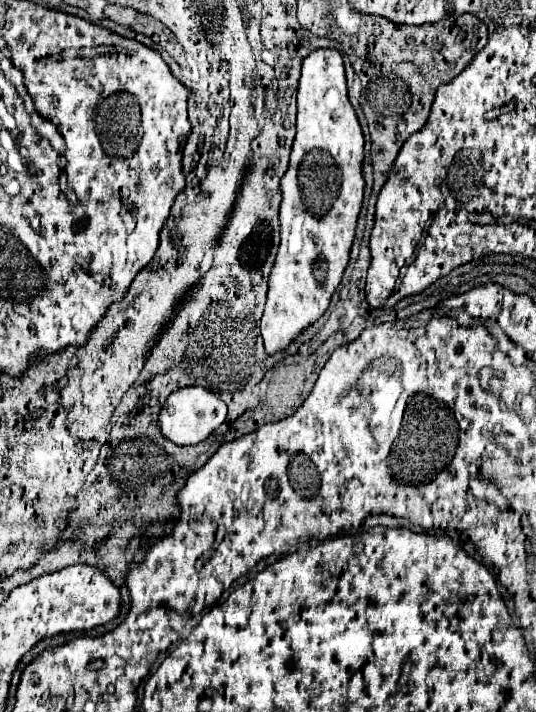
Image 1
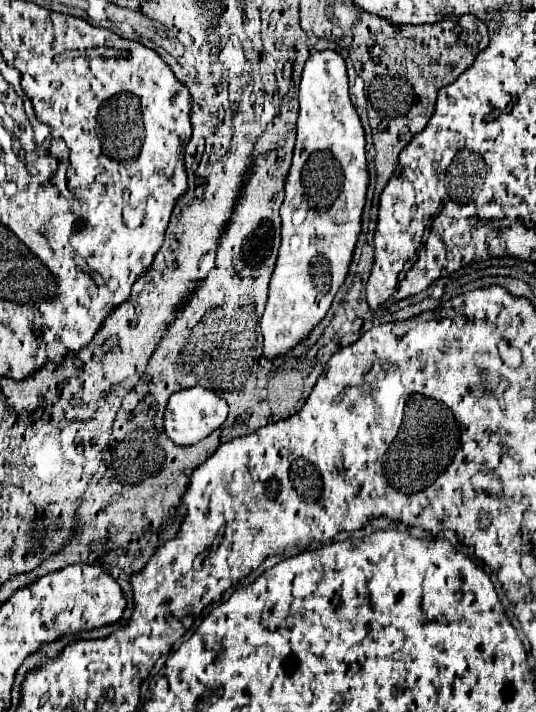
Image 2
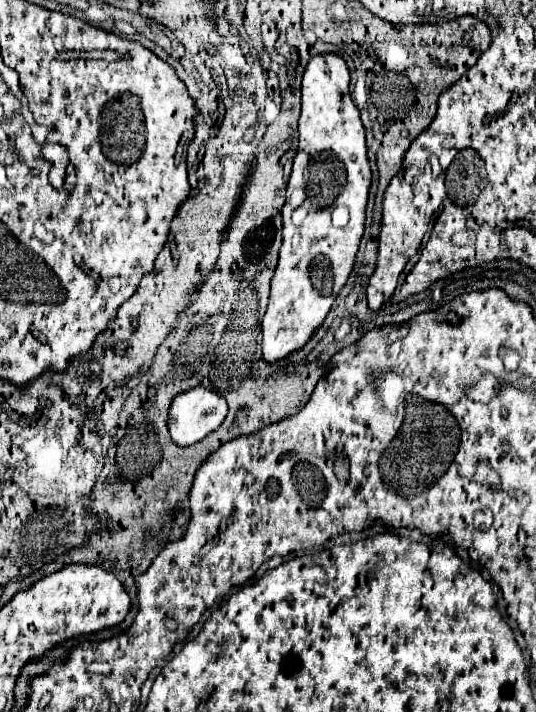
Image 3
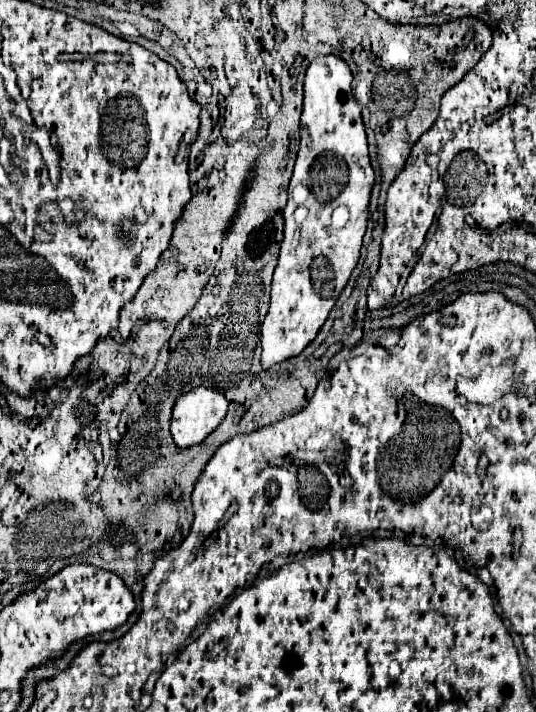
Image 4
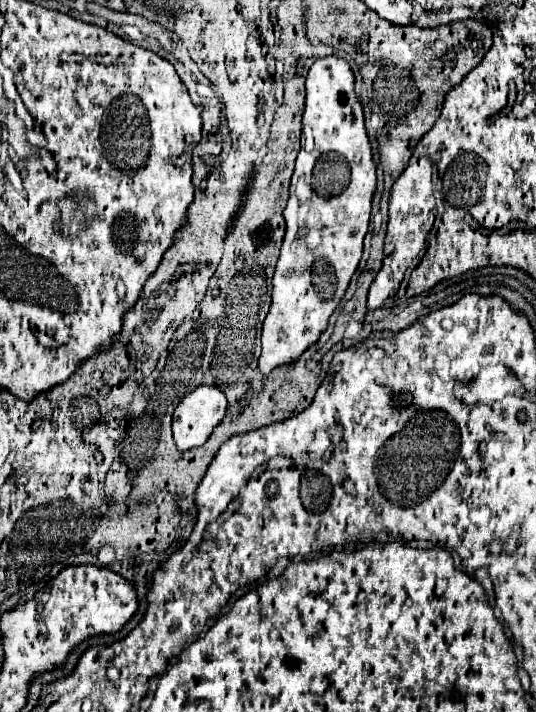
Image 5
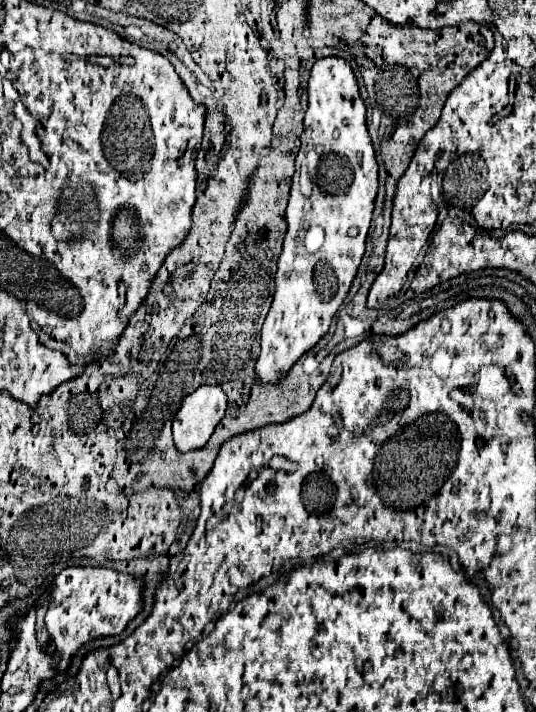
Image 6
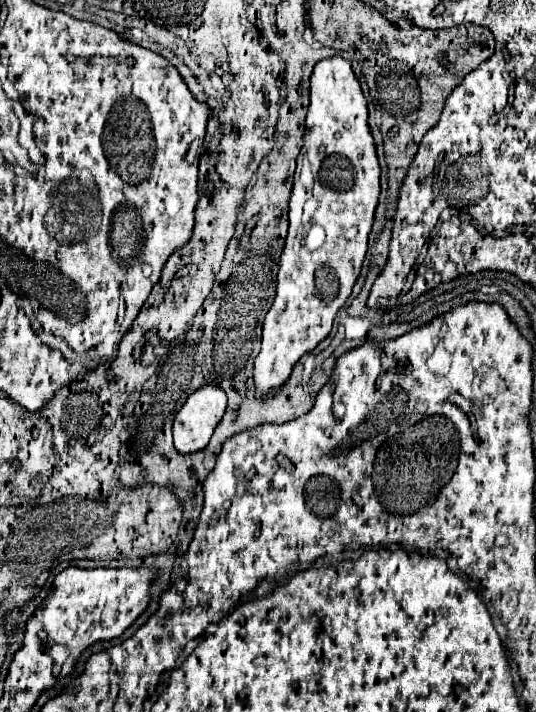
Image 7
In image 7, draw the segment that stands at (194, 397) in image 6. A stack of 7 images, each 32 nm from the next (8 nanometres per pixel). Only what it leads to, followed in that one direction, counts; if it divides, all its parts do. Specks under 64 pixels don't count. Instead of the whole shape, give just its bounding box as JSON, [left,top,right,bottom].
[174,386,226,454]

